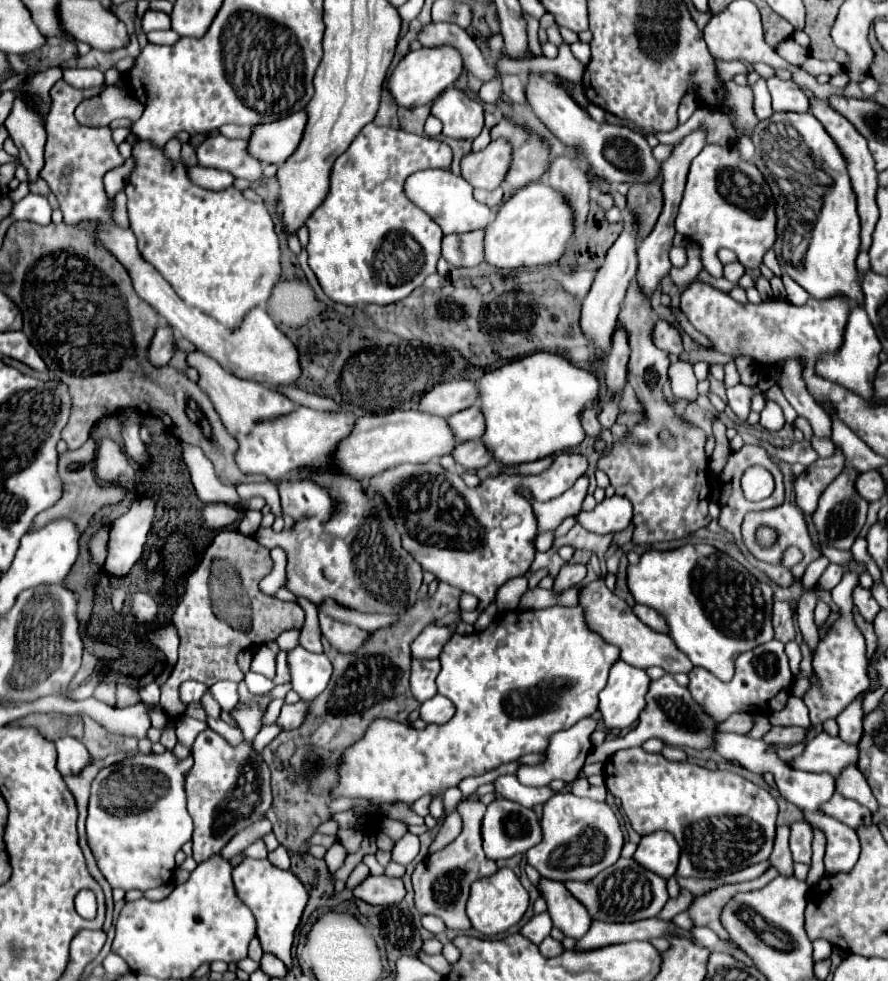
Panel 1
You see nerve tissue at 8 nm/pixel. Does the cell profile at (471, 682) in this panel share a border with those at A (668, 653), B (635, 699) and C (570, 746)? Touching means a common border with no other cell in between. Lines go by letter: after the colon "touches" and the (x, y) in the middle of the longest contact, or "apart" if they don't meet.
A: touches (597, 632)
B: touches (605, 684)
C: touches (563, 730)

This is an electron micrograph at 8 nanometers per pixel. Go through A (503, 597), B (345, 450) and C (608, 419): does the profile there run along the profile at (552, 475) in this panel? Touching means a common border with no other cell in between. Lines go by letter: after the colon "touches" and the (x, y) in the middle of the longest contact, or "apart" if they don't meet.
A: touches (507, 582)
B: touches (401, 464)
C: apart

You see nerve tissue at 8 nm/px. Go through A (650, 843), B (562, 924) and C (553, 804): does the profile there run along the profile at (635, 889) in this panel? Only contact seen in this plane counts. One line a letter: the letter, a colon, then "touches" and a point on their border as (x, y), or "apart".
A: touches (648, 869)
B: touches (577, 900)
C: touches (593, 876)

